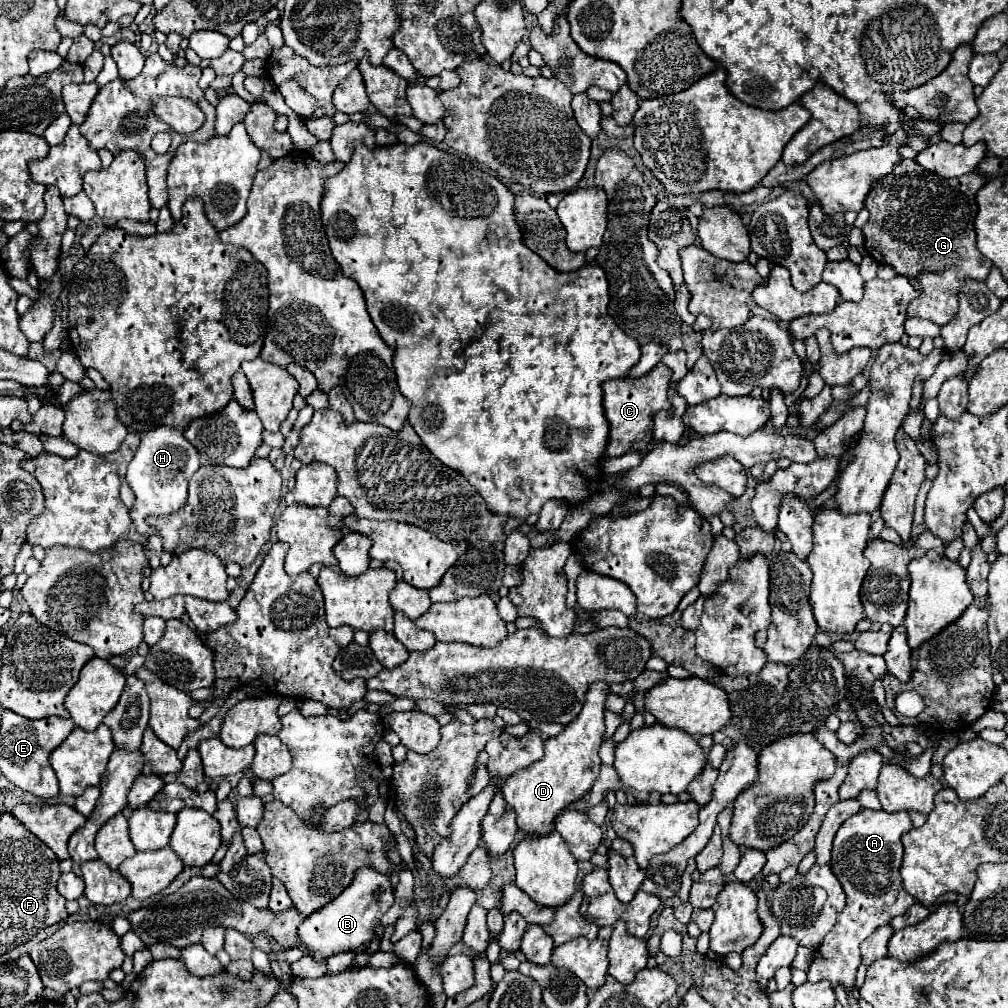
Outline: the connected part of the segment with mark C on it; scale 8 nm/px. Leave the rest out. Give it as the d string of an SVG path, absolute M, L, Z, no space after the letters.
M660 362L650 370L650 374L642 378L622 378L622 380L608 380L604 384L604 410L606 418L610 422L610 444L606 448L608 458L622 456L630 450L644 452L648 444L646 433L652 438L652 418L654 412L658 410L668 410L670 408L670 398L668 398L668 384L670 384L672 370Z

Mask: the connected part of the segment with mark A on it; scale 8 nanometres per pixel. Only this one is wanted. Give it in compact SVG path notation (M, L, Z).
M862 810L848 818L834 838L834 850L830 868L840 880L848 900L840 912L834 928L826 934L820 956L808 970L808 982L828 980L834 988L842 986L852 992L856 986L856 972L860 966L860 944L878 928L888 924L894 916L902 916L916 900L904 890L900 878L902 864L902 834L912 828L908 812L886 812L886 810Z

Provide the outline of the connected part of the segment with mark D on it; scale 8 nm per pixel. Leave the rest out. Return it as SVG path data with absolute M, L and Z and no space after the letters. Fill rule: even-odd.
M596 684L588 690L582 712L572 720L562 734L548 738L544 744L544 758L522 768L502 784L502 796L506 810L516 814L516 824L526 836L546 836L554 830L554 818L572 802L582 800L592 788L600 772L598 750L604 738L604 702L608 696L608 684Z

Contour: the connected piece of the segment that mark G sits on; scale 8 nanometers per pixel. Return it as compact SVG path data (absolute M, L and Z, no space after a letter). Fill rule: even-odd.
M904 160L886 178L878 180L866 198L870 220L862 228L866 252L892 266L898 274L920 280L924 292L908 306L908 316L926 318L940 326L950 322L958 310L958 288L962 280L986 280L988 260L976 248L976 192L986 178L972 172L962 178L938 178L918 166L916 160Z

